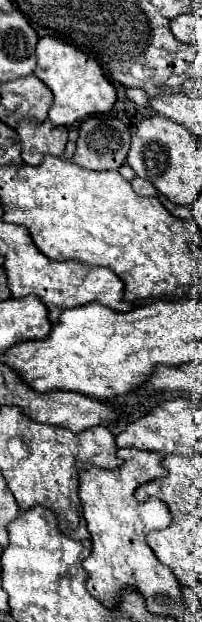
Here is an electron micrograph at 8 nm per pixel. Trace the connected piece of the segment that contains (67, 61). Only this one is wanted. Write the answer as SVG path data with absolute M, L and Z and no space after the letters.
M52 36L40 38L40 42L36 46L36 56L38 56L36 76L54 94L54 102L48 112L48 118L54 126L70 126L80 118L84 120L92 114L112 110L112 106L116 102L116 88L106 78L102 66L92 56L88 56L86 52L78 50L76 46L72 46L64 40L52 38Z

